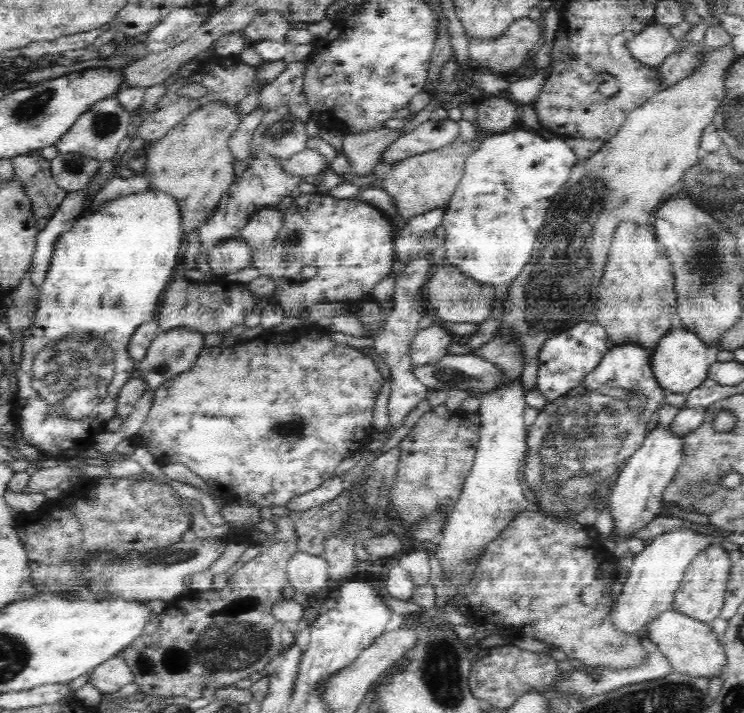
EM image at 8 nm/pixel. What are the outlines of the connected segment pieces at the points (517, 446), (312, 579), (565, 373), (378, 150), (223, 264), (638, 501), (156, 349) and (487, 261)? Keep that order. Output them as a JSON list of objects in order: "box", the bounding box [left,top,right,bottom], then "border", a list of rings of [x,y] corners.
[{"box":[434,329,545,568],"border":[[[506,329],[480,346],[463,345],[461,351],[462,354],[477,356],[495,366],[501,377],[490,387],[490,392],[481,396],[482,402],[477,414],[482,422],[482,430],[474,464],[434,551],[444,568],[460,559],[471,559],[474,551],[494,540],[503,526],[525,509],[545,513],[544,508],[534,498],[528,497],[526,488],[517,481],[516,463],[527,444],[523,423],[523,410],[527,405],[526,388],[522,380],[527,360],[522,335],[514,329]]]},{"box":[286,552,328,594],"border":[[[296,552],[287,562],[286,574],[290,585],[306,594],[328,586],[326,565],[322,556]]]},{"box":[537,321,608,402],"border":[[[582,321],[552,335],[538,352],[537,386],[546,402],[556,401],[576,386],[608,350],[606,331],[597,322]]]},{"box":[342,113,416,176],"border":[[[416,113],[409,115],[402,126],[396,128],[382,127],[378,130],[348,130],[342,138],[343,153],[354,164],[354,175],[362,176],[372,173],[374,166],[380,162],[382,150],[390,142],[399,138],[406,130],[406,124],[412,122]]]},{"box":[207,240,253,277],"border":[[[228,240],[213,247],[207,254],[213,277],[223,277],[252,264],[253,249],[245,241]]]},{"box":[607,423,687,533],"border":[[[672,423],[656,425],[645,434],[640,446],[637,446],[621,469],[608,502],[607,508],[612,511],[616,519],[614,531],[620,533],[633,531],[658,515],[663,504],[663,490],[676,476],[676,472],[684,462],[684,454],[687,453],[684,435]]]},{"box":[131,328,204,392],"border":[[[181,328],[159,333],[150,343],[144,358],[136,362],[131,376],[143,382],[146,392],[156,391],[163,382],[166,382],[168,378],[172,378],[172,374],[178,374],[180,370],[186,370],[188,366],[192,366],[194,358],[197,357],[196,354],[204,347],[203,338],[204,335],[202,334],[192,334]]]},{"box":[441,127,577,285],"border":[[[522,127],[489,134],[485,142],[466,160],[463,182],[449,200],[441,222],[446,231],[445,264],[462,267],[464,273],[480,282],[499,285],[516,279],[532,256],[536,233],[544,225],[552,197],[570,178],[572,165],[577,159],[568,137],[556,135],[545,140],[537,132]]]}]

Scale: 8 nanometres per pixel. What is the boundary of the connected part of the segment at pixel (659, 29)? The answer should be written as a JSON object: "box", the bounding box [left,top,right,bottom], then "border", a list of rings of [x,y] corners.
{"box":[628,23,680,69],"border":[[[655,23],[634,37],[628,47],[636,60],[655,69],[679,50],[679,44],[680,41],[674,39],[667,28]]]}

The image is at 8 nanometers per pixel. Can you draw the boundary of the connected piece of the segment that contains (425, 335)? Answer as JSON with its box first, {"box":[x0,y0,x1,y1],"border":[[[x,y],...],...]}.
{"box":[410,322,456,364],"border":[[[435,322],[432,326],[419,329],[414,335],[410,350],[411,364],[436,362],[450,353],[450,348],[454,344],[456,344],[454,333],[442,322]]]}

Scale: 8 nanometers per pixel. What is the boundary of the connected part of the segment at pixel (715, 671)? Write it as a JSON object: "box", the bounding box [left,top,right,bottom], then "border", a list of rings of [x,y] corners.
{"box":[643,607,727,676],"border":[[[674,607],[654,616],[643,628],[643,636],[658,646],[659,652],[667,657],[674,671],[718,676],[727,666],[724,647],[719,641],[720,637],[712,631],[709,622],[697,620]]]}

